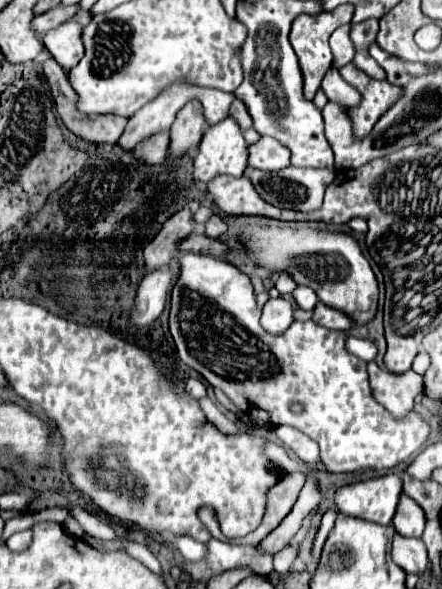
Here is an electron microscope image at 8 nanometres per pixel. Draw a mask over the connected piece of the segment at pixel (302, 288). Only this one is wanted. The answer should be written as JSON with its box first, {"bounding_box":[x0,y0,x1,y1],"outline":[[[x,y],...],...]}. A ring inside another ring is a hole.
{"bounding_box":[293,285,317,309],"outline":[[[299,285],[295,291],[293,291],[293,297],[297,301],[297,305],[301,309],[313,309],[317,305],[317,295],[313,289],[309,289],[307,285]]]}

